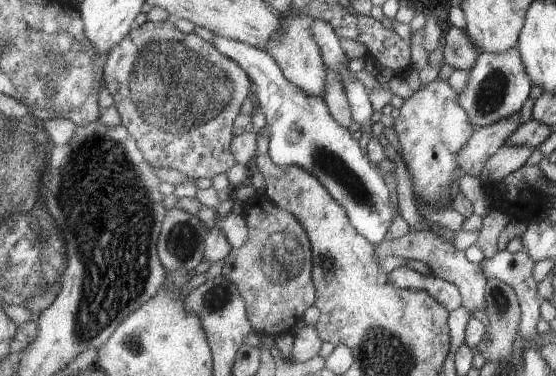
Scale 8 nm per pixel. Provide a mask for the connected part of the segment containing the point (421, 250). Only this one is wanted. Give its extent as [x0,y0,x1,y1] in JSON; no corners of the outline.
[376,231,488,313]

